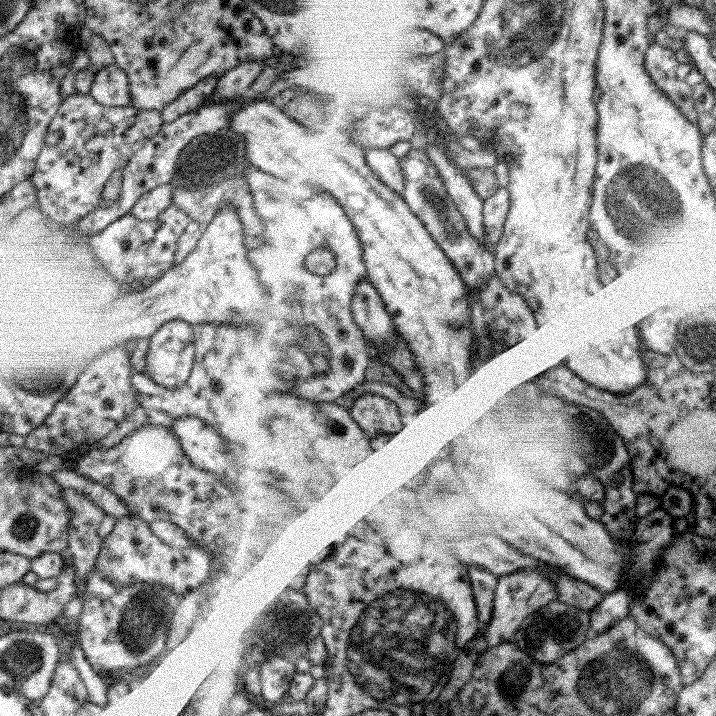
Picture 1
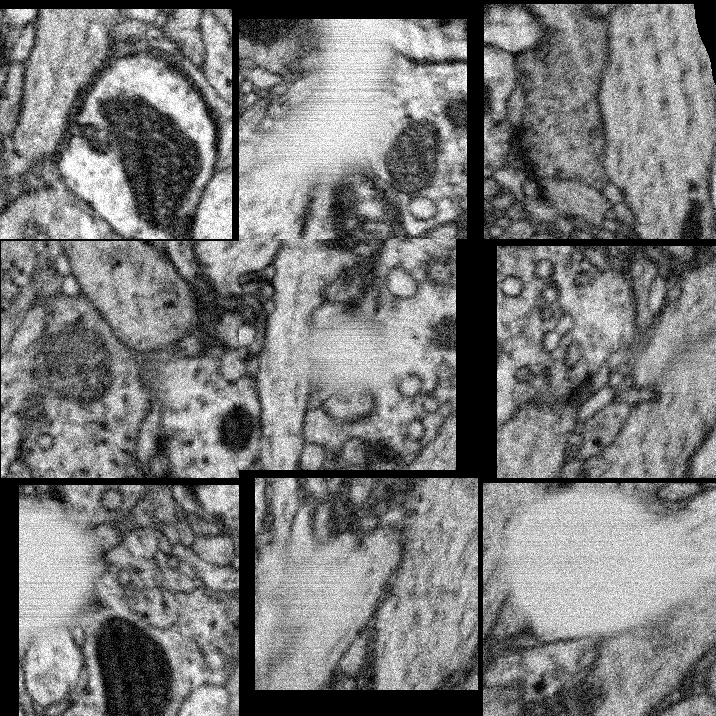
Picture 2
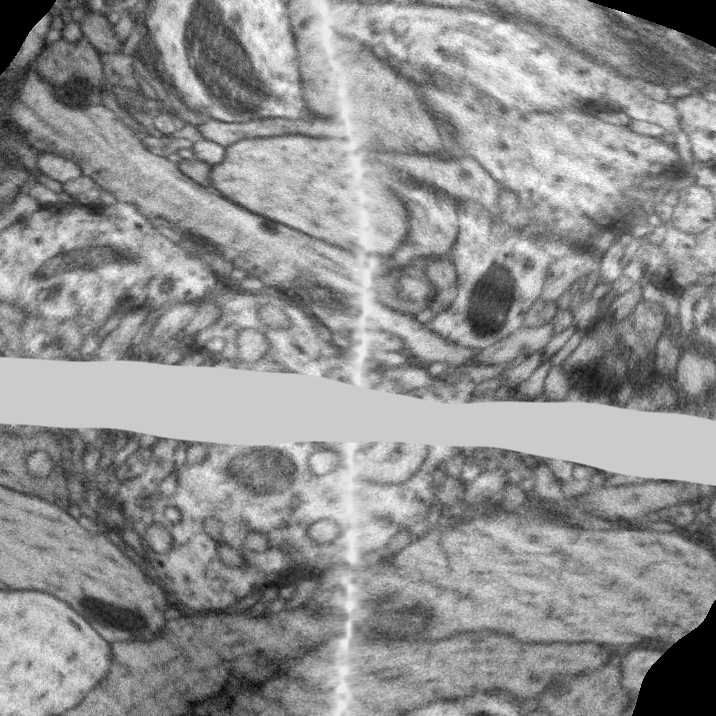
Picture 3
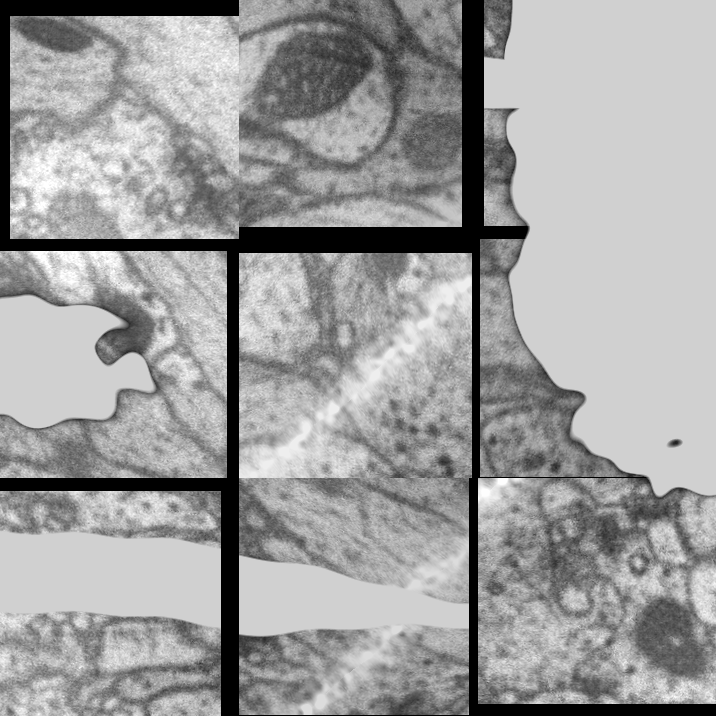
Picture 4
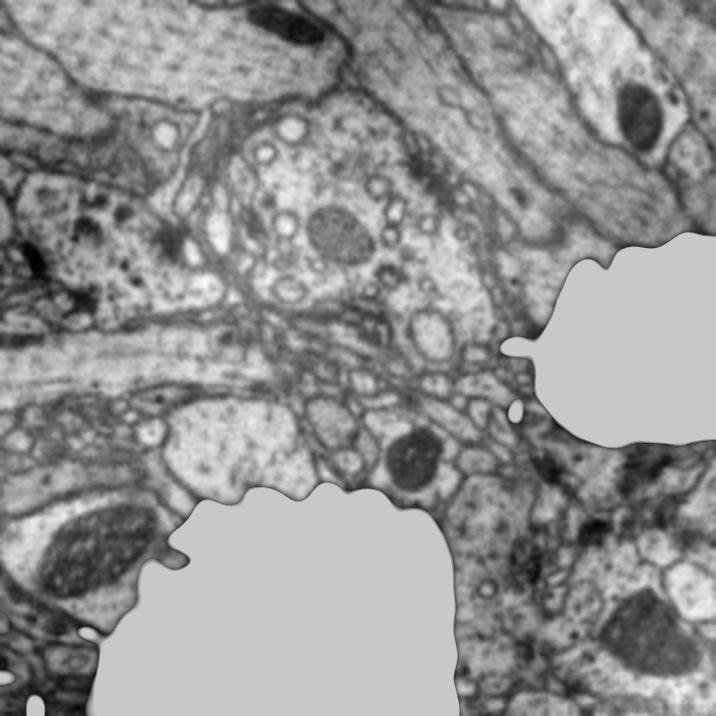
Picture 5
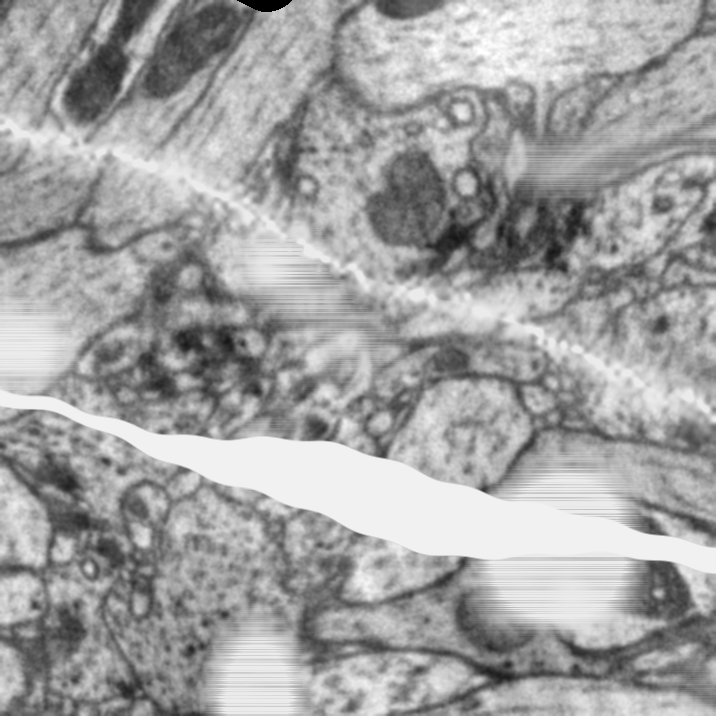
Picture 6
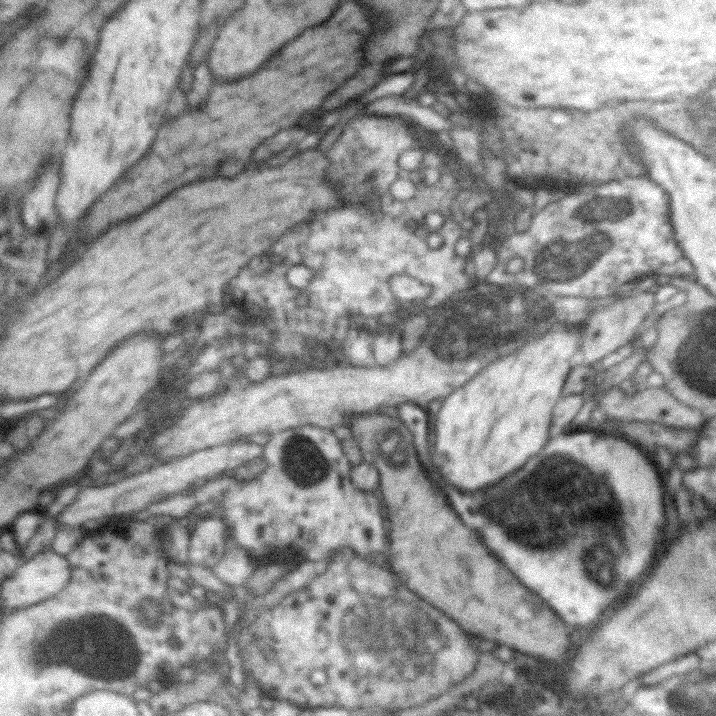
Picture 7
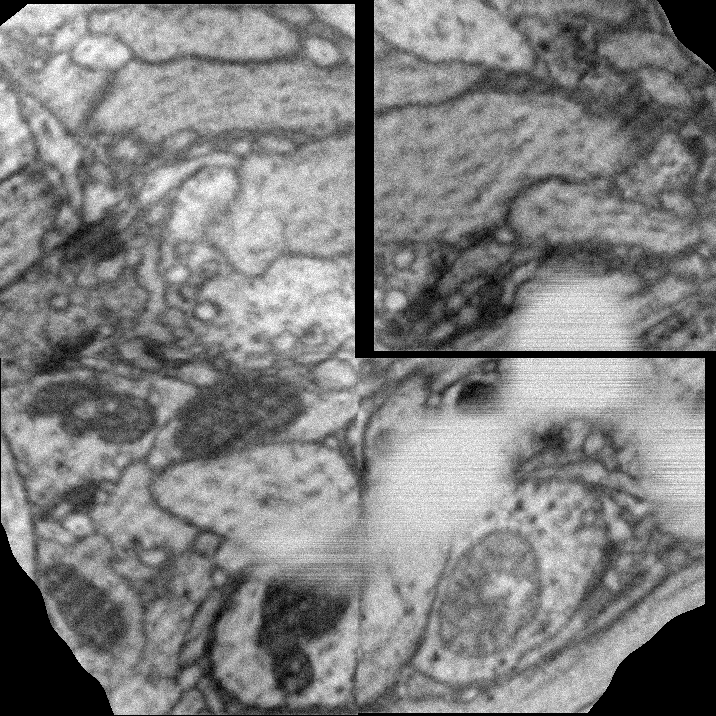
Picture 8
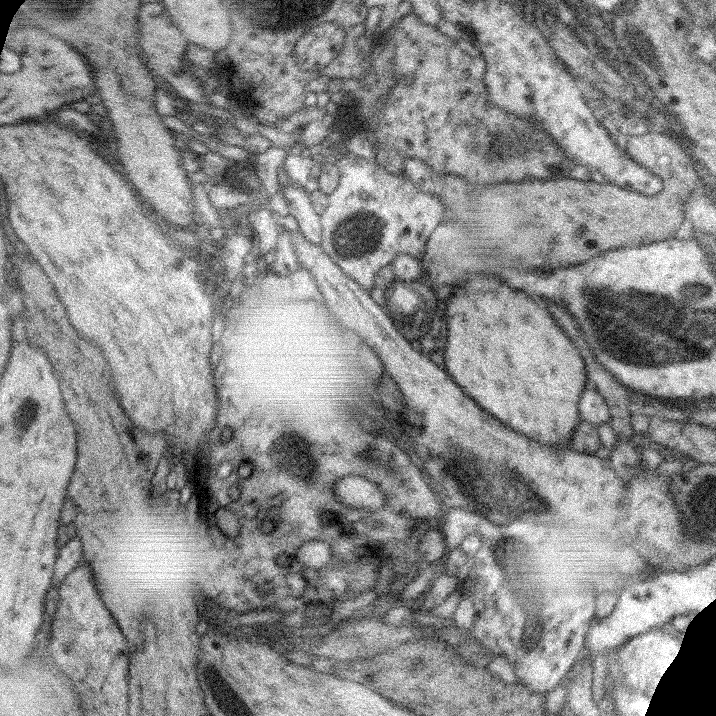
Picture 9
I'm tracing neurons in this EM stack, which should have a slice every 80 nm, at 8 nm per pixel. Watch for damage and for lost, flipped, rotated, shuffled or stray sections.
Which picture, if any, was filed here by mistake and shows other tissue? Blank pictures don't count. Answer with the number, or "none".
1

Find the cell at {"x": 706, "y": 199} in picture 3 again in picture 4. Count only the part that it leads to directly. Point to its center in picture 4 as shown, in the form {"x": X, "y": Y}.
{"x": 521, "y": 639}

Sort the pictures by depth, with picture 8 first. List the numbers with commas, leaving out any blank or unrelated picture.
8, 7, 2, 9, 3, 5, 4, 6

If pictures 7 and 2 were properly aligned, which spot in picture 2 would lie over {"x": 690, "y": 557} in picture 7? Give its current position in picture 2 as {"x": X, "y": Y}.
{"x": 93, "y": 48}

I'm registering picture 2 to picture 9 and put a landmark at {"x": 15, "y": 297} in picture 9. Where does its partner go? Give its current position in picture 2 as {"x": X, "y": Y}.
{"x": 519, "y": 658}

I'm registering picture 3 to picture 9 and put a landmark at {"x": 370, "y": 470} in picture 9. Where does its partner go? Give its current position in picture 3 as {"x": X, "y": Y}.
{"x": 273, "y": 332}

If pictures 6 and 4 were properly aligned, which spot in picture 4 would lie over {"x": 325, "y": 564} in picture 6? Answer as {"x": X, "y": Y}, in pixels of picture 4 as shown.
{"x": 345, "y": 335}

